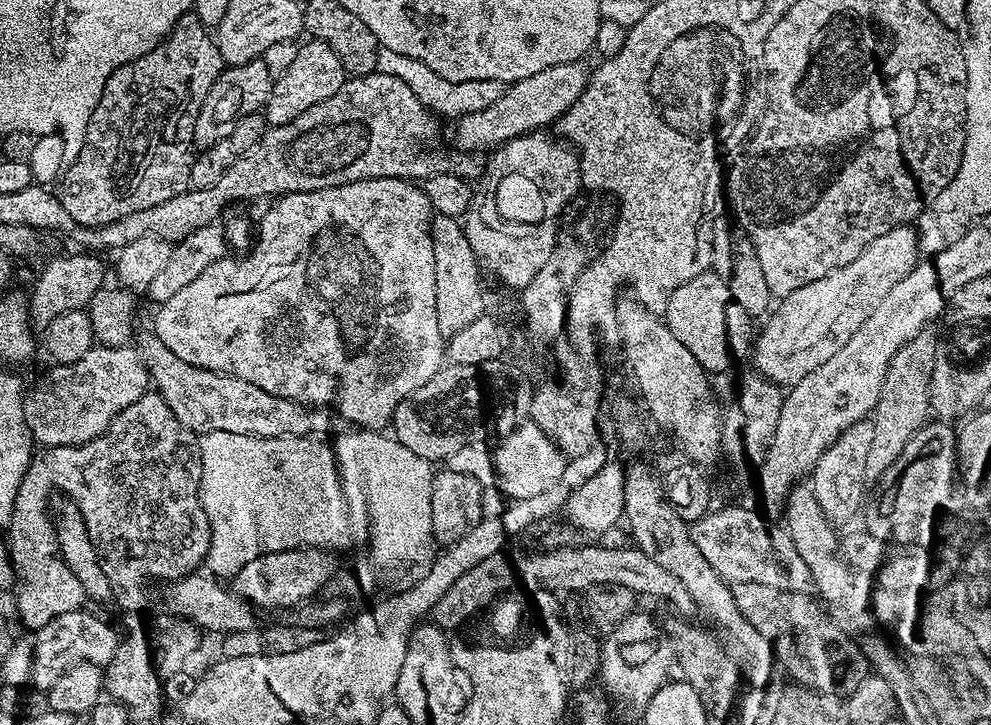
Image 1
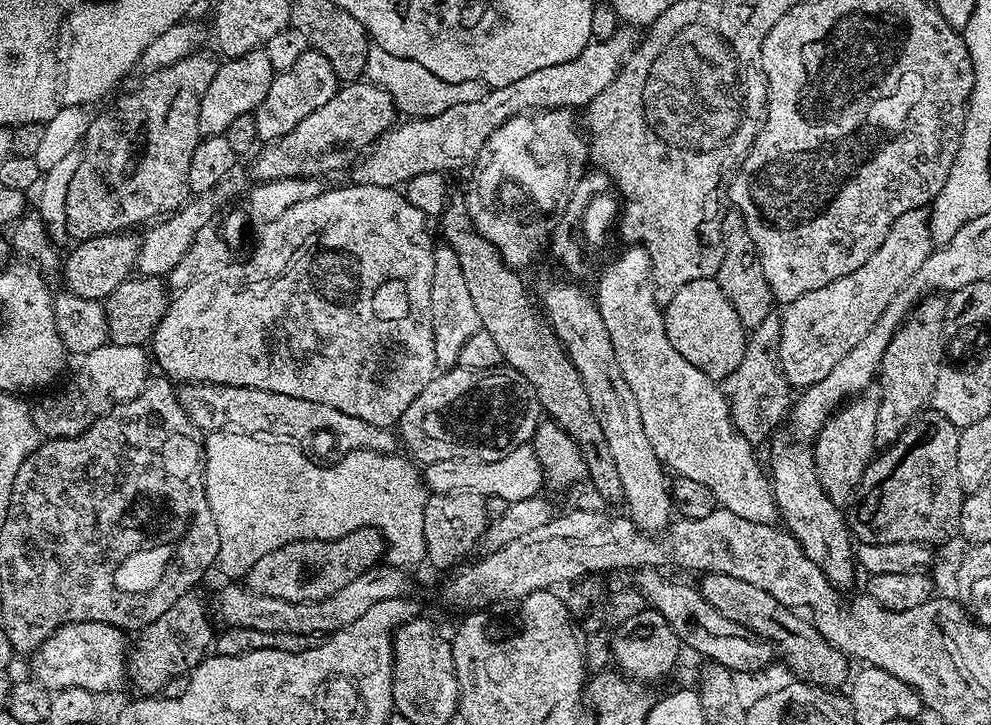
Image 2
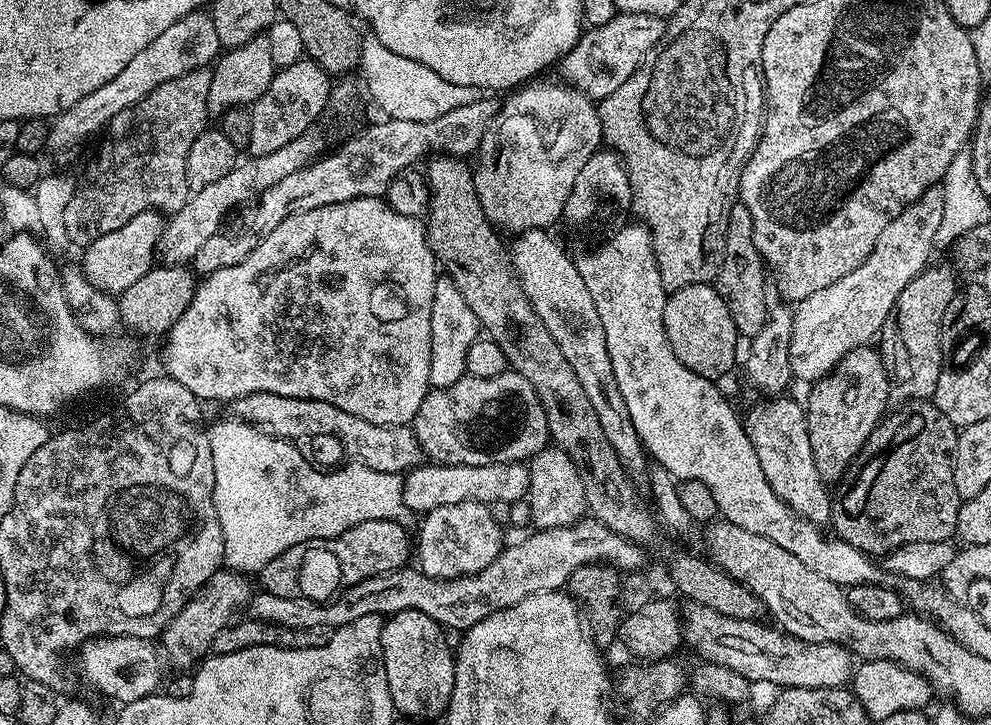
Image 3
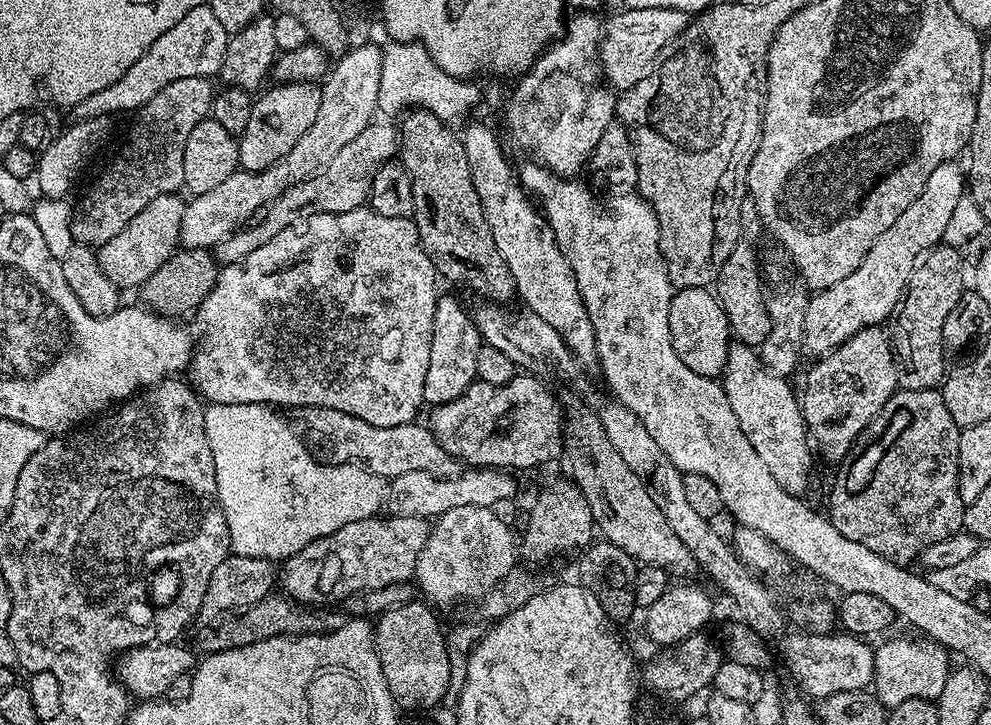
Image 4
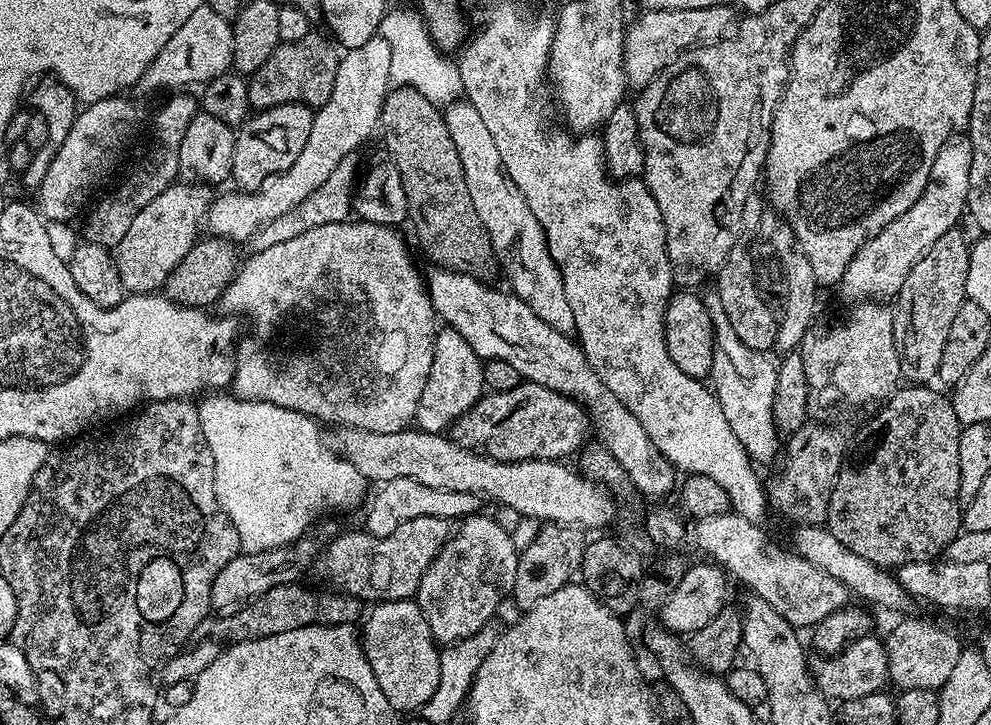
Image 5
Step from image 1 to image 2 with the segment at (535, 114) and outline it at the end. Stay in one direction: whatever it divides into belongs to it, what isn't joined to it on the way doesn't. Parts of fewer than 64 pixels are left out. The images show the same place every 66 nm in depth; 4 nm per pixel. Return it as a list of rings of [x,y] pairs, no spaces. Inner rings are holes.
[[[622,26],[608,39],[589,41],[581,54],[570,62],[546,66],[507,86],[489,89],[477,102],[462,103],[442,114],[412,118],[404,124],[393,125],[352,165],[351,183],[396,188],[427,172],[448,174],[451,168],[467,169],[493,132],[512,118],[548,108],[587,107],[620,72],[628,53],[638,42],[634,32],[633,27]]]

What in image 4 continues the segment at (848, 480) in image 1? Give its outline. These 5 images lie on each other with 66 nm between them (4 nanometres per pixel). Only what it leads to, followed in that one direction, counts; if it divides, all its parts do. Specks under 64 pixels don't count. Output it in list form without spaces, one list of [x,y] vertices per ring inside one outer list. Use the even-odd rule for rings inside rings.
[[[880,326],[861,328],[839,348],[833,348],[813,364],[816,365],[809,370],[804,384],[804,396],[802,392],[804,425],[819,455],[821,452],[826,459],[840,462],[851,453],[856,439],[898,390],[889,333]]]

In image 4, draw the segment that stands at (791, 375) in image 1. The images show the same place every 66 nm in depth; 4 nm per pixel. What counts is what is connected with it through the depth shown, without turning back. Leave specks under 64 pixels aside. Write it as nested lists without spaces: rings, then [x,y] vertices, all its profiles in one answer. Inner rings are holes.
[[[949,162],[938,166],[938,170],[934,170],[934,174],[930,174],[926,186],[922,186],[922,194],[918,194],[918,198],[914,198],[914,202],[910,202],[910,206],[906,206],[906,210],[902,210],[902,214],[898,214],[894,226],[890,226],[890,230],[886,230],[886,234],[882,234],[882,238],[878,238],[878,242],[874,242],[874,246],[870,246],[866,258],[858,266],[858,270],[854,270],[854,274],[850,274],[850,278],[842,278],[842,282],[817,291],[809,299],[806,306],[803,347],[803,351],[807,355],[809,352],[812,358],[824,356],[833,348],[839,348],[842,342],[846,342],[861,328],[874,328],[883,325],[885,323],[883,320],[887,321],[895,313],[900,303],[900,297],[904,295],[904,288],[908,285],[910,274],[920,263],[922,257],[943,241],[944,231],[950,222],[950,217],[954,215],[955,207],[958,206],[960,200],[965,199],[966,172],[965,169],[963,172],[958,165],[959,163]]]

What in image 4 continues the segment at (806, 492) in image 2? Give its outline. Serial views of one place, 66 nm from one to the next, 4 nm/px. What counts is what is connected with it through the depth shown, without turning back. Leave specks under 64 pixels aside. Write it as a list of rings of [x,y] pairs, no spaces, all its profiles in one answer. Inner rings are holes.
[[[733,342],[728,347],[722,383],[726,402],[730,402],[730,410],[734,410],[738,426],[742,426],[742,434],[750,438],[750,446],[754,446],[758,458],[766,462],[778,486],[786,489],[791,496],[803,497],[808,488],[808,475],[812,472],[814,448],[808,428],[804,425],[804,409],[797,393],[796,396],[792,393],[789,381],[771,372],[760,361],[757,349]]]

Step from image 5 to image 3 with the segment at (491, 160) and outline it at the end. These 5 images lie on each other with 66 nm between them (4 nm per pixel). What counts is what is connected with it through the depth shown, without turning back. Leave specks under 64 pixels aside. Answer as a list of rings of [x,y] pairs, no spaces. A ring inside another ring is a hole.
[[[543,228],[519,233],[513,239],[516,241],[510,244],[512,265],[516,267],[522,288],[530,298],[530,306],[534,306],[546,330],[550,330],[554,342],[558,342],[558,350],[562,350],[574,374],[578,374],[578,382],[582,382],[582,390],[586,390],[594,405],[594,414],[598,414],[598,422],[602,422],[602,431],[606,433],[610,446],[614,446],[614,454],[618,454],[629,474],[643,473],[646,451],[634,430],[634,422],[630,420],[626,398],[622,398],[622,390],[618,388],[618,378],[614,378],[614,365],[610,362],[610,350],[606,350],[606,330],[602,330],[598,306],[594,306],[586,282],[582,282],[582,274],[578,274],[575,259],[571,255],[568,257],[567,250],[552,234]]]

